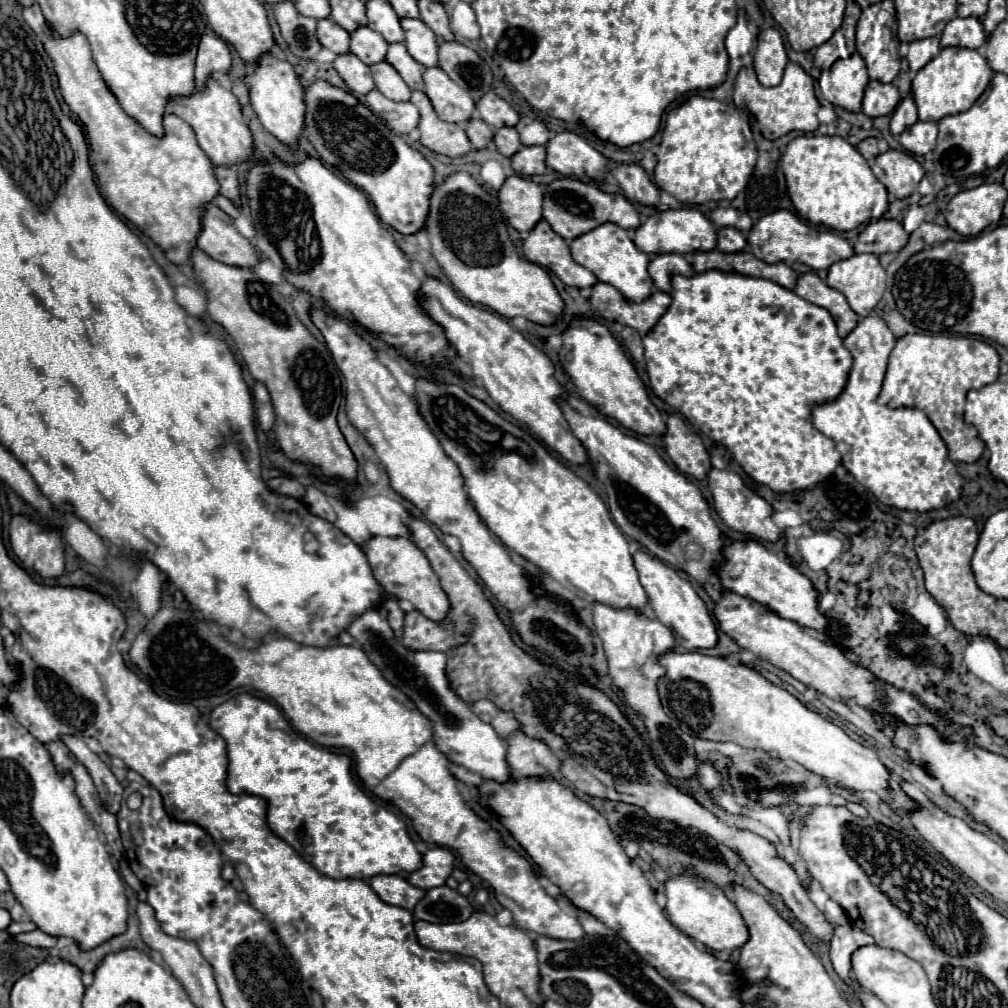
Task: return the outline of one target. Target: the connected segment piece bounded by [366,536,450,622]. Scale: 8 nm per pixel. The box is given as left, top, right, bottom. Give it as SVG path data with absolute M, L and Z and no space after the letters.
M374 536L366 546L366 556L376 582L384 588L388 596L408 600L414 606L414 610L418 610L420 614L434 622L442 622L448 616L450 612L448 594L440 588L440 580L434 574L428 558L424 556L424 552L420 552L420 548L416 548L416 544L412 544L412 540Z

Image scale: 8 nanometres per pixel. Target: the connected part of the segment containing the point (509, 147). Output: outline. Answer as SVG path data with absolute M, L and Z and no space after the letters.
M498 128L494 134L494 144L496 144L496 150L504 156L512 156L522 146L516 128Z

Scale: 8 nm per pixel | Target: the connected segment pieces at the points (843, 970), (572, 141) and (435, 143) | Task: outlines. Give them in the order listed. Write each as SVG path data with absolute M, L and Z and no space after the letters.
M836 926L834 928L834 938L830 942L830 960L836 970L836 974L846 982L846 984L856 984L856 980L850 976L852 974L852 952L856 948L872 944L872 936L864 934L856 926Z
M560 132L546 144L546 166L564 176L600 180L610 166L610 160L586 144L578 134Z
M414 90L410 102L416 104L420 110L418 130L420 130L420 142L426 148L430 148L438 154L444 154L448 158L458 158L472 150L472 144L468 140L464 128L460 124L440 120L424 92Z

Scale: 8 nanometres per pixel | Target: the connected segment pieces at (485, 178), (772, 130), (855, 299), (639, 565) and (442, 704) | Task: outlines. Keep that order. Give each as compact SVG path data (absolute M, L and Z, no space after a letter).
M488 160L488 162L484 162L484 164L478 164L478 166L480 166L480 170L478 170L478 174L480 174L480 180L476 181L481 185L494 188L496 191L499 191L500 186L504 184L504 180L510 177L508 174L506 174L504 166L502 166L500 162L496 162L496 160Z
M788 62L782 82L774 88L764 88L756 78L754 68L742 68L738 72L738 78L734 84L734 104L736 104L736 108L748 112L752 116L752 120L758 122L762 136L768 140L776 140L792 130L814 132L818 128L816 112L818 112L820 104L814 94L814 80L796 62Z
M854 254L834 262L828 270L828 286L842 292L850 308L860 316L870 316L886 290L886 270L874 254Z
M646 552L634 554L634 566L640 574L640 582L644 590L648 592L650 608L654 610L654 616L672 632L678 646L692 652L702 648L714 648L718 644L718 628L714 624L714 618L710 616L706 604L702 602L702 598L696 594L696 590L688 580L680 578L672 566L660 562L658 558Z
M370 608L368 612L362 612L356 620L352 620L352 624L346 628L346 632L354 638L354 644L370 658L370 662L384 674L384 678L396 686L398 690L402 690L410 702L434 724L434 744L436 748L448 756L452 762L466 766L470 772L486 778L486 780L496 780L496 782L506 782L510 780L510 768L506 762L506 746L504 742L498 738L498 734L494 732L494 728L486 722L482 722L468 704L464 704L464 700L460 700L460 696L456 696L456 692L452 692L452 688L448 688L448 674L444 672L446 668L446 656L442 652L424 652L424 650L414 650L408 648L400 642L400 636L396 630L390 628L388 624L388 614L382 608Z

